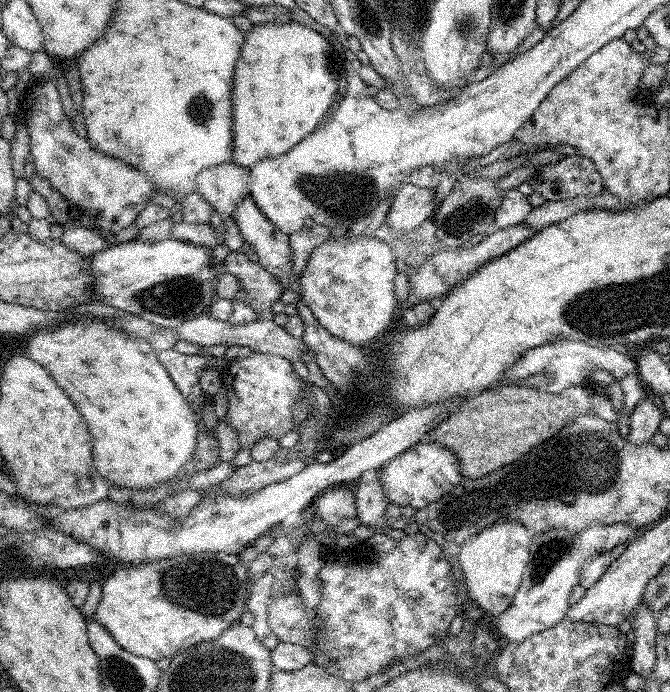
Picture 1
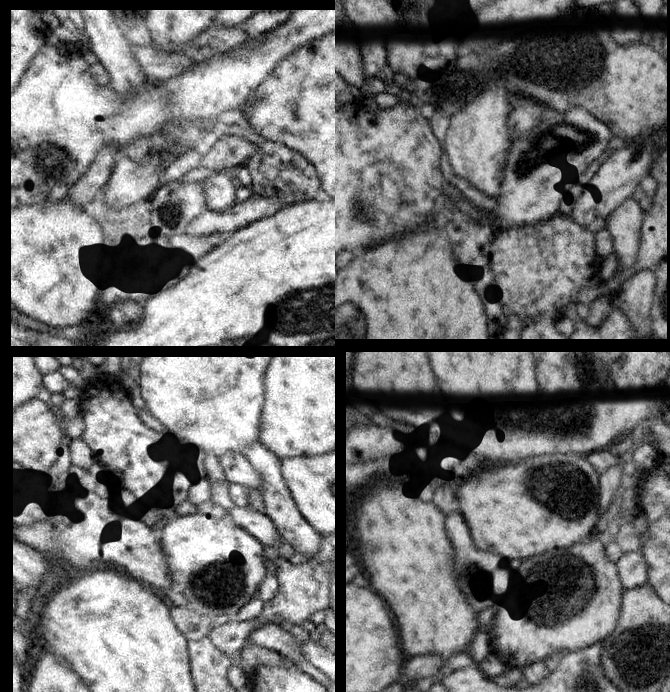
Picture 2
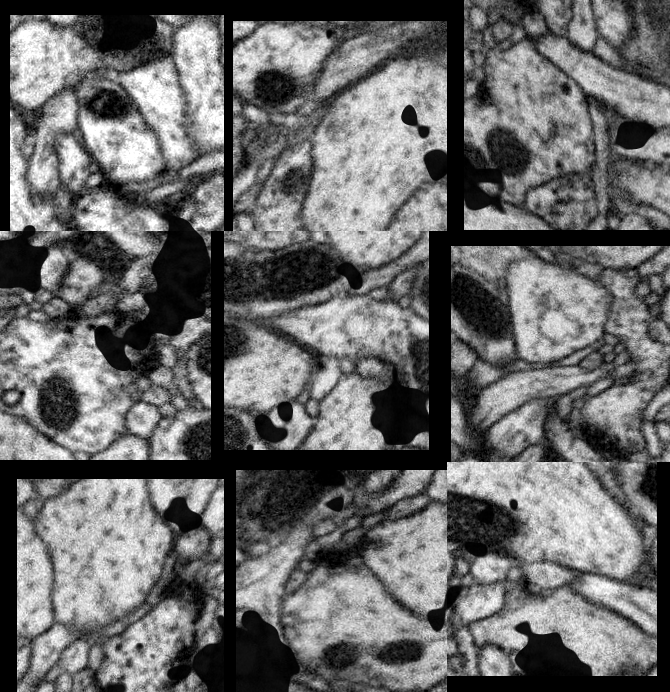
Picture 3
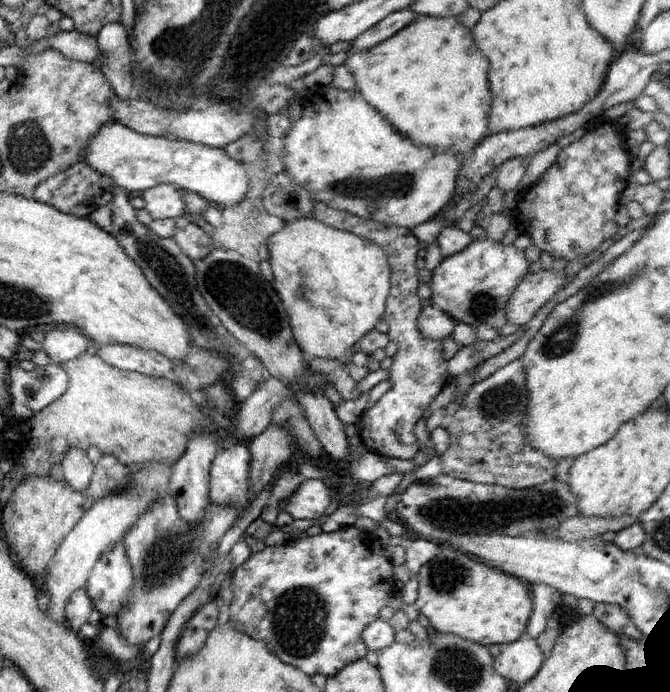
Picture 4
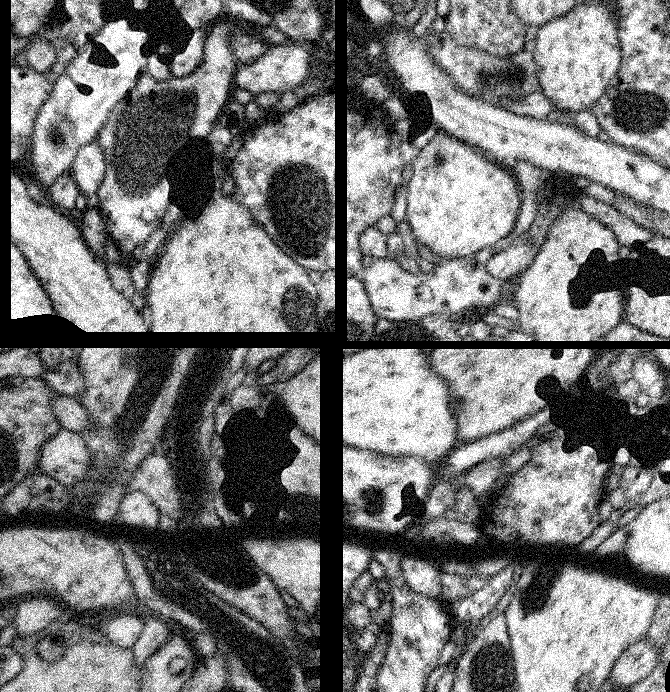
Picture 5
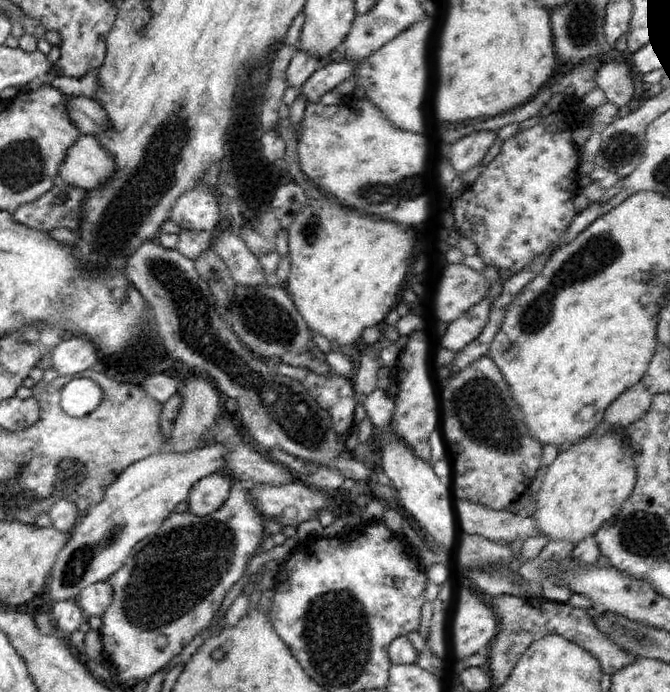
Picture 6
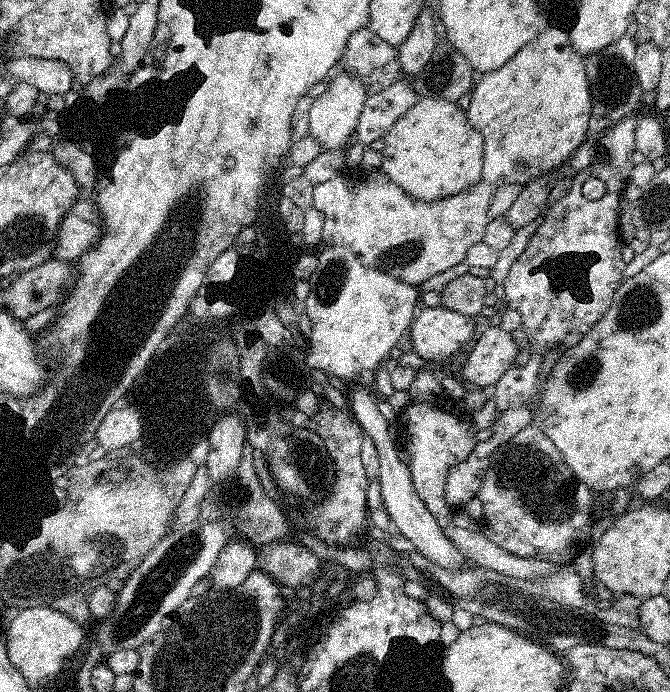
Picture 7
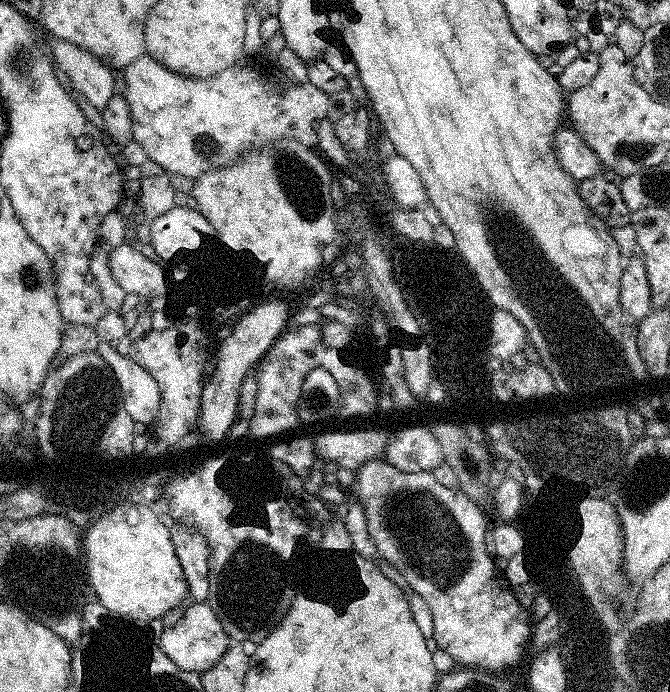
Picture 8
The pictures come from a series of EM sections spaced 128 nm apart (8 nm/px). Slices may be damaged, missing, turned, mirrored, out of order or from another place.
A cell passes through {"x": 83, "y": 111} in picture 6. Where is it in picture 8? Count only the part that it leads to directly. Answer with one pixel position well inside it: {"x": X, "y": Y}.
{"x": 582, "y": 70}

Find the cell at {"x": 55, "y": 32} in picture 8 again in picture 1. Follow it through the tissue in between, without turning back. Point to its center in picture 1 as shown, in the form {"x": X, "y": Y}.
{"x": 157, "y": 84}

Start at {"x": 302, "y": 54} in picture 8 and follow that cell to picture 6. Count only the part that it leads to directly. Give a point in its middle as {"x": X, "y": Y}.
{"x": 329, "y": 11}

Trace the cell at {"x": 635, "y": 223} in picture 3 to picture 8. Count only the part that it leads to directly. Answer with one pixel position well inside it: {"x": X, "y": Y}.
{"x": 402, "y": 180}

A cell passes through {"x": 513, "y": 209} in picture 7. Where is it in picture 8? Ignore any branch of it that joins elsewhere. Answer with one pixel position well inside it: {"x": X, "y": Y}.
{"x": 94, "y": 82}

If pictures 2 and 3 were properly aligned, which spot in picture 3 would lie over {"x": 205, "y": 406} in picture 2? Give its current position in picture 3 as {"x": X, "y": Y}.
{"x": 98, "y": 600}

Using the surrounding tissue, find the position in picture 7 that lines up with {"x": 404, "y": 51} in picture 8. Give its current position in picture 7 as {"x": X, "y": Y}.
{"x": 235, "y": 134}

